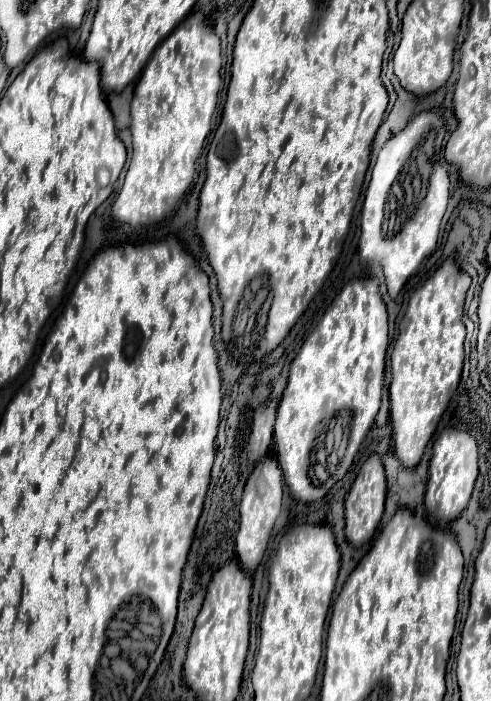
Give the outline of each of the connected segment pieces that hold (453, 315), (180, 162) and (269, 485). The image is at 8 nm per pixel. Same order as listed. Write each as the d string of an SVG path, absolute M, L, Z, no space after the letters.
M448 257L442 267L414 291L400 321L400 335L392 351L390 421L394 427L394 453L408 469L420 463L440 417L460 383L466 337L462 315L468 287L470 277L460 269L456 259Z
M202 13L188 15L156 47L144 67L132 99L132 145L134 155L124 187L112 205L112 217L132 227L160 221L190 189L196 159L212 129L212 115L220 91L220 39L204 23Z
M266 457L250 473L244 489L242 505L240 505L240 529L236 535L236 555L244 571L254 573L256 567L260 565L272 535L272 527L280 515L280 509L282 509L282 469L274 459Z

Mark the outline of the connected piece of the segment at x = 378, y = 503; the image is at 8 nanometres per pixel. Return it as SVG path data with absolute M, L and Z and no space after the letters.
M370 455L368 461L362 465L346 501L344 501L344 507L346 507L346 539L354 545L354 547L362 547L364 543L368 543L376 529L378 529L378 523L384 515L384 499L386 499L386 475L384 475L384 465L382 465L382 459L380 455Z

